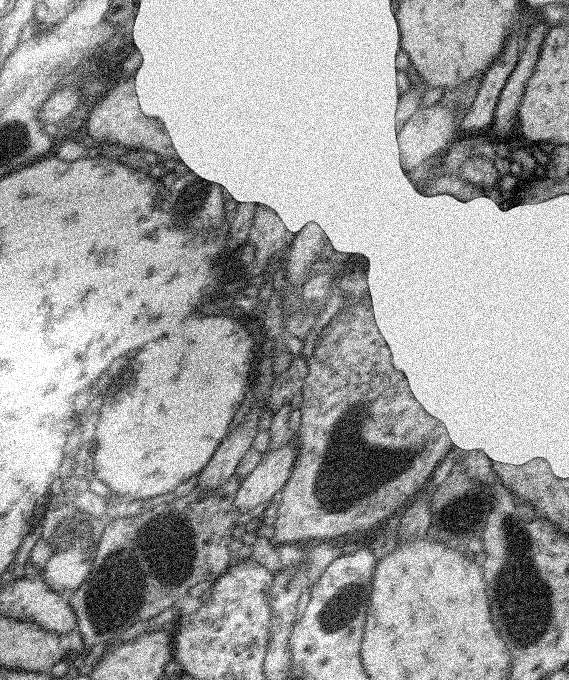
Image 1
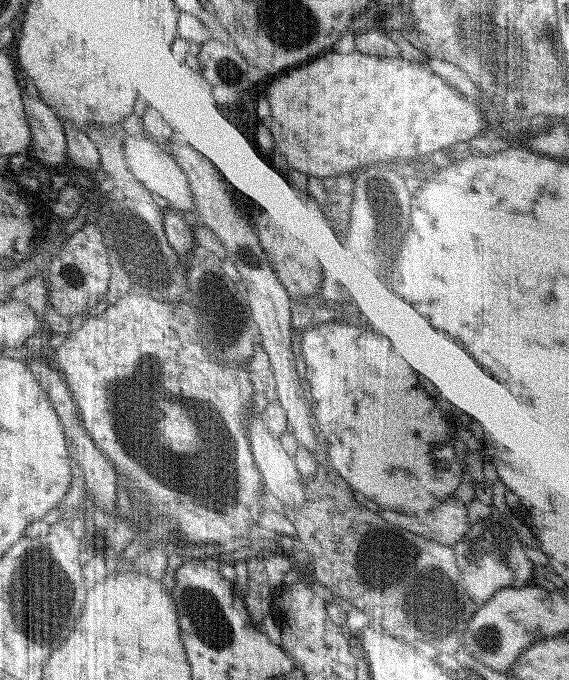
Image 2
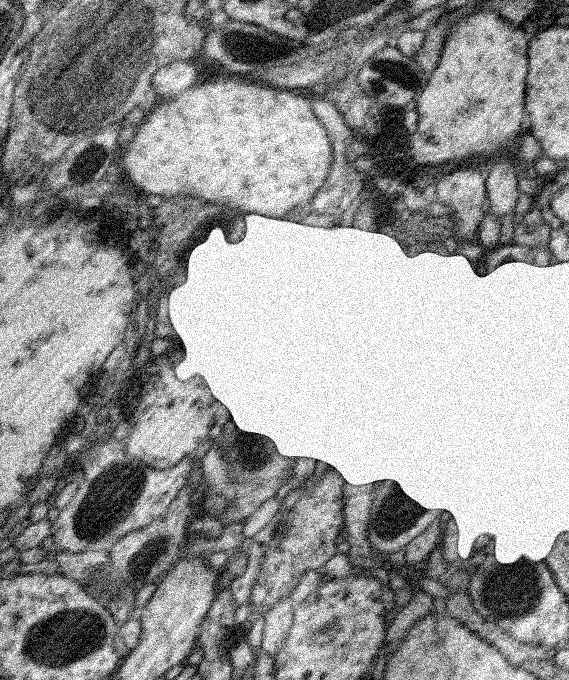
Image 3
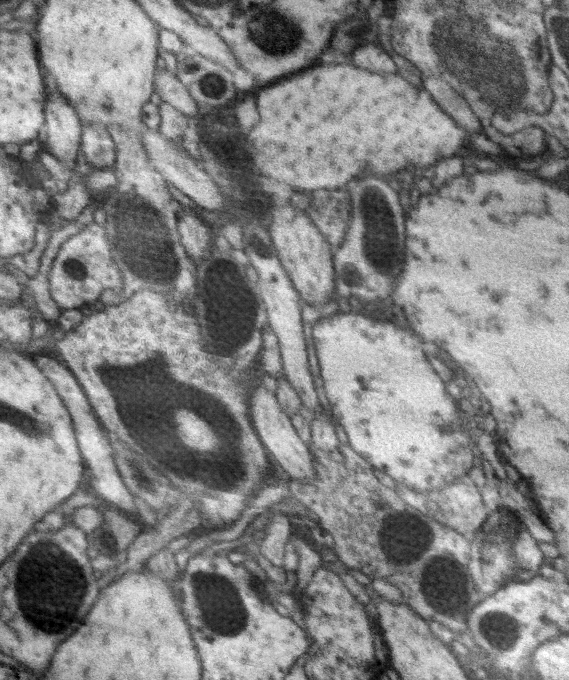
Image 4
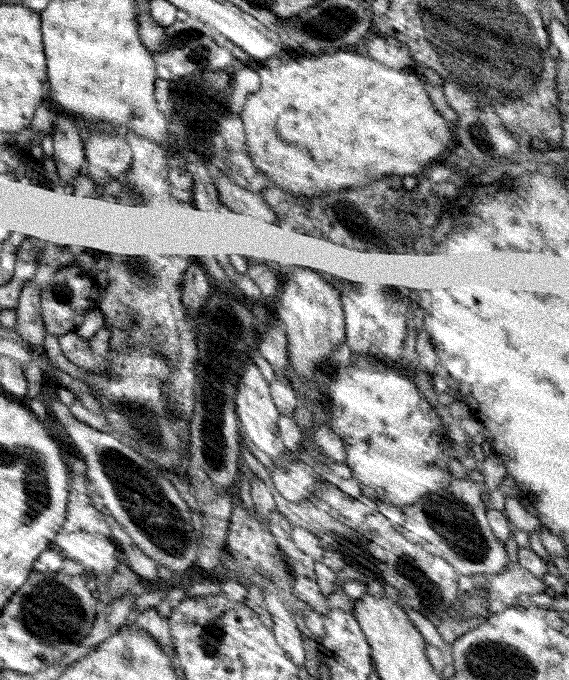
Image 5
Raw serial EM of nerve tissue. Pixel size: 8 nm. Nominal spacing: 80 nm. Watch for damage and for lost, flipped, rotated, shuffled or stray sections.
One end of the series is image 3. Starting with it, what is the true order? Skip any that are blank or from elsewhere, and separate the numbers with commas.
3, 5, 4, 2, 1

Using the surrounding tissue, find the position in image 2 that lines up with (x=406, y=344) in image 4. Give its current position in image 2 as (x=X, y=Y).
(x=393, y=357)

